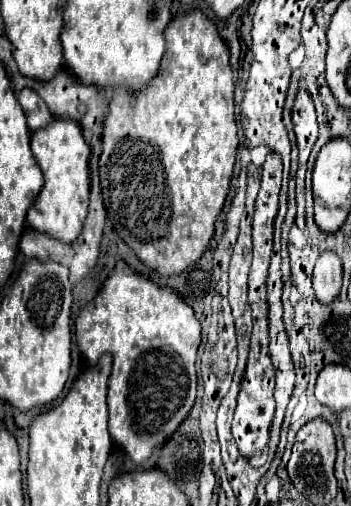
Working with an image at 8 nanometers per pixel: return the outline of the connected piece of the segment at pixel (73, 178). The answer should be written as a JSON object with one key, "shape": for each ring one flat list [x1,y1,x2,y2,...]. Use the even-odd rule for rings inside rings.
{"shape":[[53,120,49,126,31,134,31,150,45,174,43,190,37,202,29,208,29,228,53,236,65,244,71,244,83,230,89,208,89,154,91,148,83,138,83,132,73,120]]}

